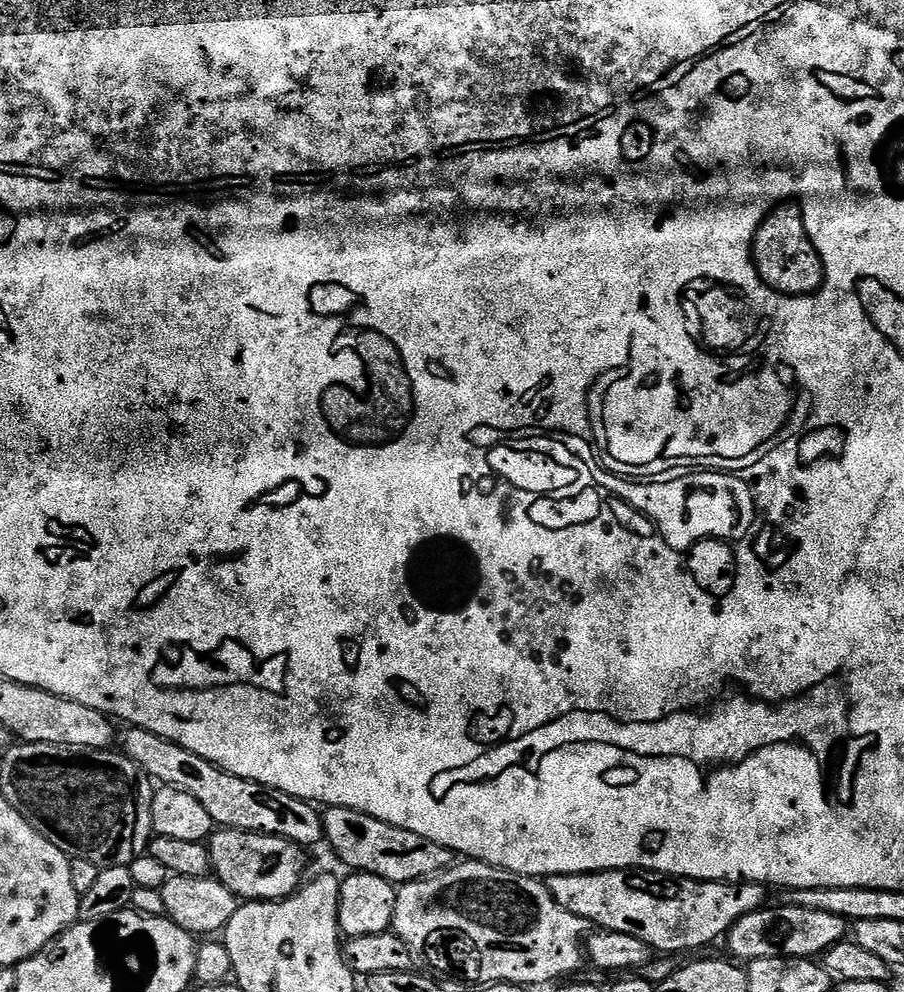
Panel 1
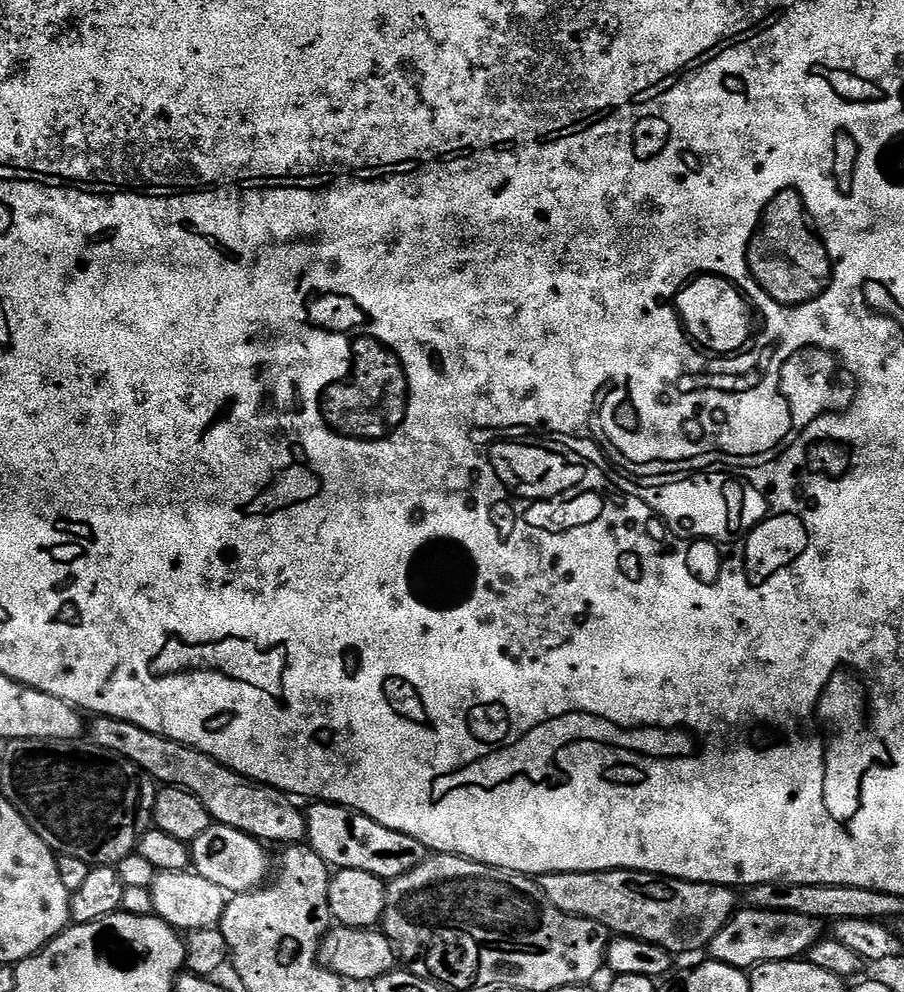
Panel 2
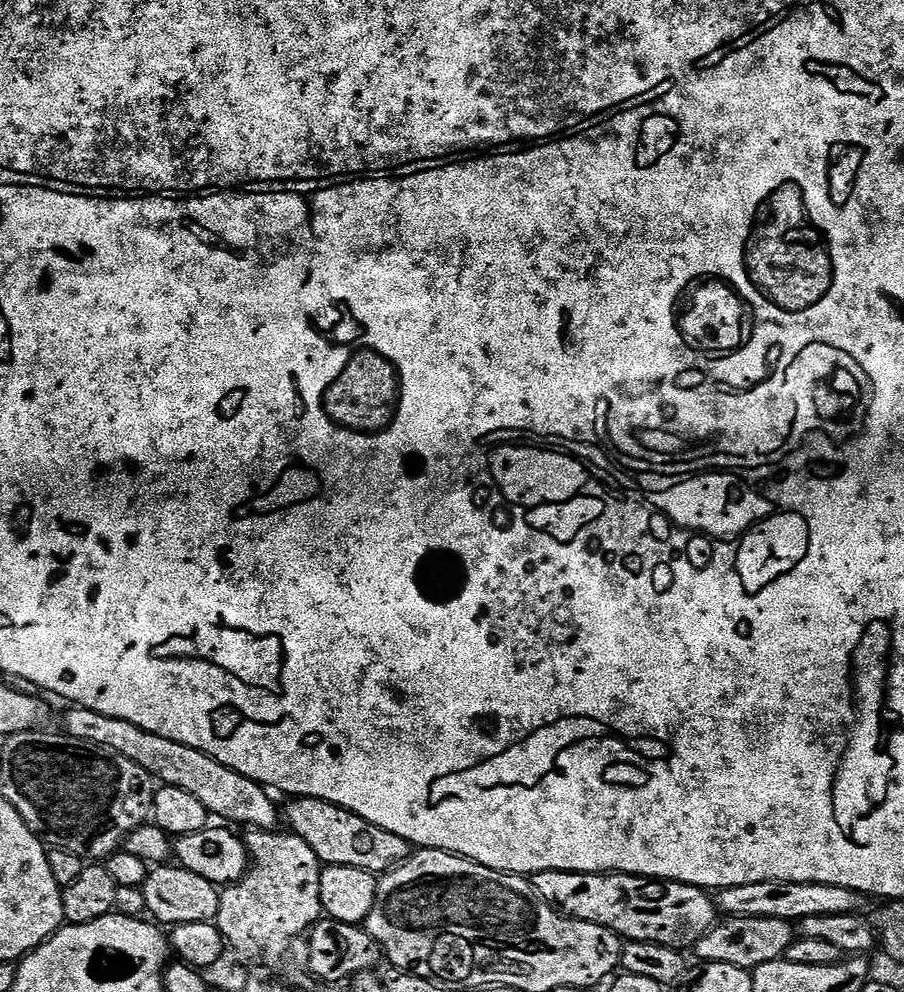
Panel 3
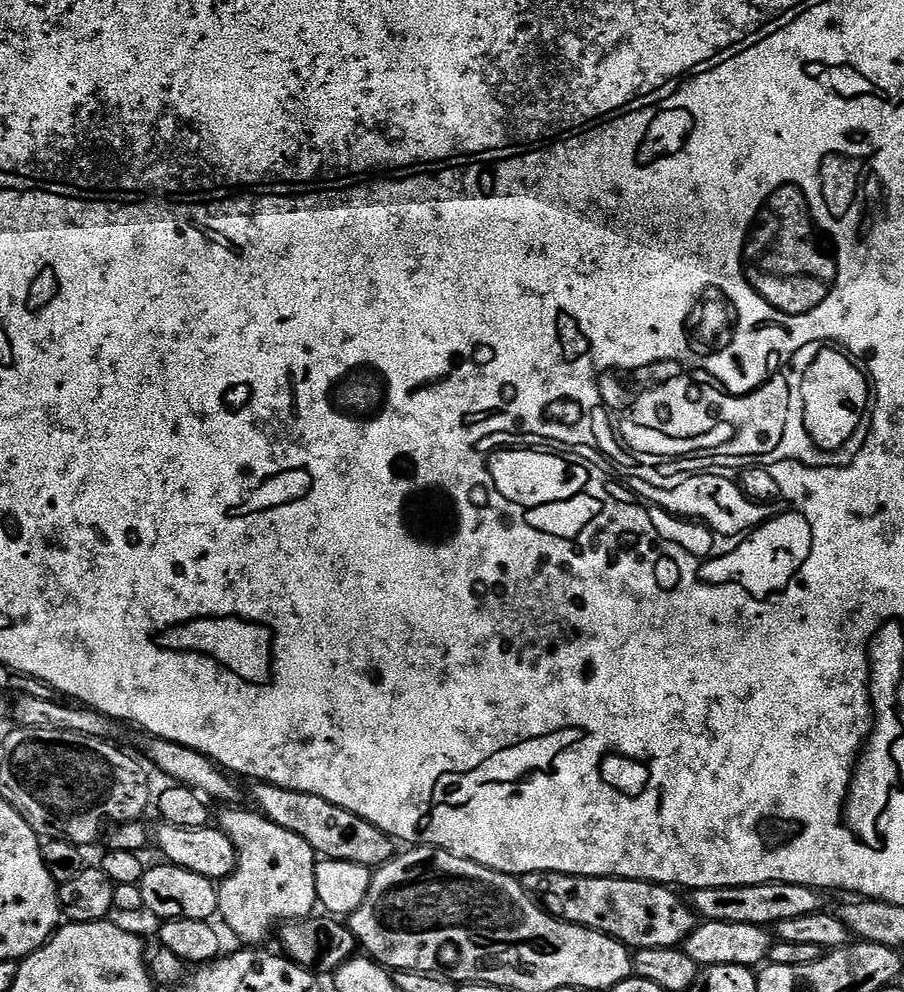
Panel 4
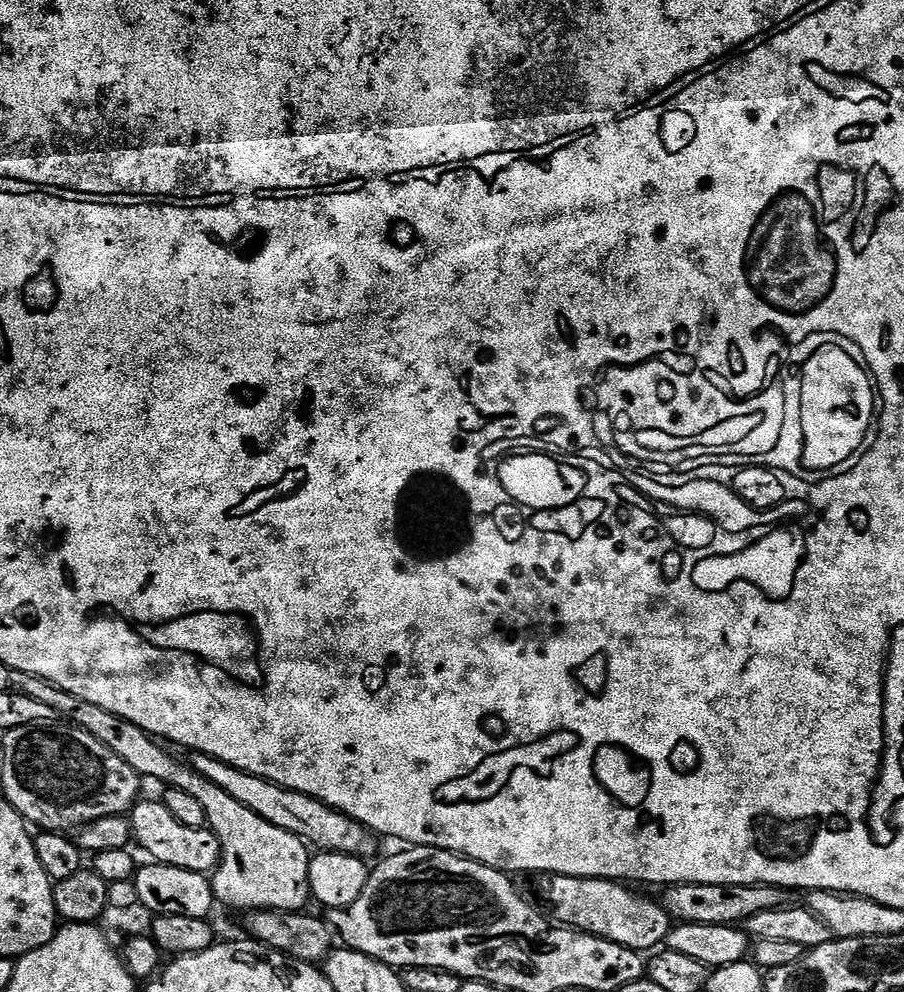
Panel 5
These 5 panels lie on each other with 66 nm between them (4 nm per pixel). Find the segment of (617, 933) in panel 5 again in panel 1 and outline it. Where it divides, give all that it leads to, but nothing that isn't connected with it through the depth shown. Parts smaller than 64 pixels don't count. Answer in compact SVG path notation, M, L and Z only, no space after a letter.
M613 870L610 872L580 872L576 876L550 876L546 880L550 894L570 914L578 914L589 925L609 932L630 934L660 954L684 952L687 948L704 948L716 939L727 937L729 930L746 914L759 912L765 907L763 884L725 882L722 880L685 880L665 876L663 872L643 870Z

